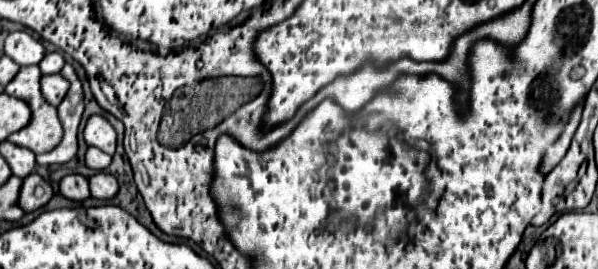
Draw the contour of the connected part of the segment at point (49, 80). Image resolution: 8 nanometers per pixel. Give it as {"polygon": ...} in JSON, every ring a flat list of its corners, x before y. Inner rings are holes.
{"polygon":[[44,75,40,79,40,89,42,89,42,95,44,99,50,103,50,105,58,105,66,91,68,91,68,81,62,77,62,75]]}

